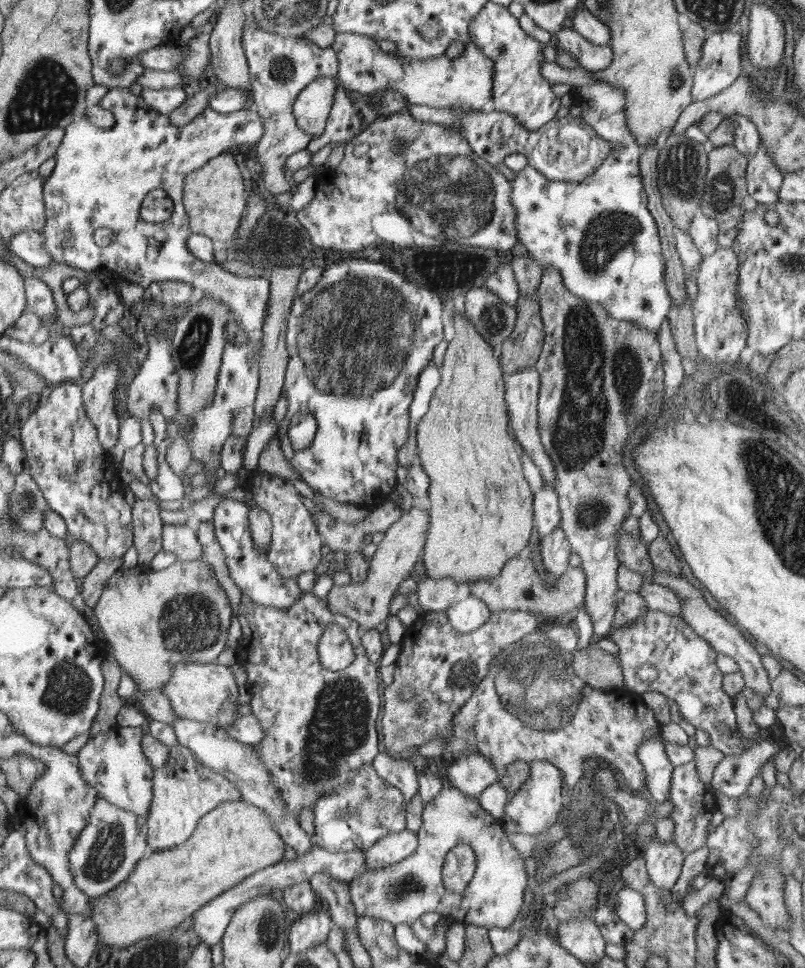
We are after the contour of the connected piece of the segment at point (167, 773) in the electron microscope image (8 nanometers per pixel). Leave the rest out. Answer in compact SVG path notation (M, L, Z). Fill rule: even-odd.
M187 747L169 748L168 762L153 769L153 794L148 809L147 841L150 852L172 849L186 842L195 832L196 825L208 813L229 801L241 800L240 791L229 779L205 767Z

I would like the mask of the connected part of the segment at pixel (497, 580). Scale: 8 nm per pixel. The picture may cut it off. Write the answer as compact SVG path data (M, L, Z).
M512 557L506 561L498 576L488 579L478 579L469 584L470 595L481 598L493 613L503 610L527 610L538 614L538 617L551 621L556 617L562 618L565 614L572 616L585 602L586 575L583 568L568 567L554 585L548 585L540 579L532 559Z

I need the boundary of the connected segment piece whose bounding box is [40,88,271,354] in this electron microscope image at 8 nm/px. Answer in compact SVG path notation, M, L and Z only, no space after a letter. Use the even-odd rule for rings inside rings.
M119 88L119 89L110 89L106 95L102 98L99 105L106 110L109 110L115 116L114 126L111 126L109 129L104 129L103 127L96 127L90 119L77 118L75 121L72 121L65 130L65 135L63 136L62 142L57 148L55 154L56 164L55 168L51 172L51 177L46 179L46 182L43 182L43 197L46 204L46 224L44 224L44 232L40 234L46 239L46 246L48 251L52 254L52 261L54 263L64 263L74 267L76 269L84 270L86 272L94 272L96 270L104 270L106 272L112 272L116 275L120 275L130 282L136 282L142 285L144 288L147 288L151 282L158 281L176 281L176 282L185 282L186 284L191 284L196 290L198 295L209 296L214 300L214 303L222 302L232 309L233 320L238 322L238 326L242 328L244 334L246 334L246 339L249 339L249 343L256 348L256 354L259 354L261 349L262 339L262 330L264 330L264 318L267 314L267 304L270 301L271 294L271 281L268 276L260 276L257 278L244 277L239 275L234 275L229 271L222 269L217 263L212 262L208 263L202 259L195 258L192 255L190 248L187 247L187 242L190 240L191 232L188 222L188 216L183 206L183 186L186 180L186 176L190 174L193 170L200 168L207 164L208 161L212 161L214 158L220 156L223 152L226 152L228 148L236 146L236 144L255 144L263 137L264 134L264 119L257 113L256 108L252 109L242 109L236 111L235 113L220 114L219 111L212 110L207 107L202 114L196 116L196 118L186 126L176 126L170 122L168 115L160 114L150 103L145 102L142 98L142 95L136 95L132 93L130 88ZM161 189L168 194L168 198L172 200L173 210L172 215L169 220L164 220L160 224L146 224L146 222L140 222L140 208L142 201L146 197L148 192L152 190ZM107 227L112 229L115 232L114 240L111 244L106 247L100 247L95 245L93 235L98 228Z

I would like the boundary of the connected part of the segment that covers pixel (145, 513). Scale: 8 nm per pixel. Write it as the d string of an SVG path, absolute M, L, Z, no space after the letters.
M136 499L132 508L134 545L138 552L138 564L149 564L163 550L163 524L159 507L150 499Z

